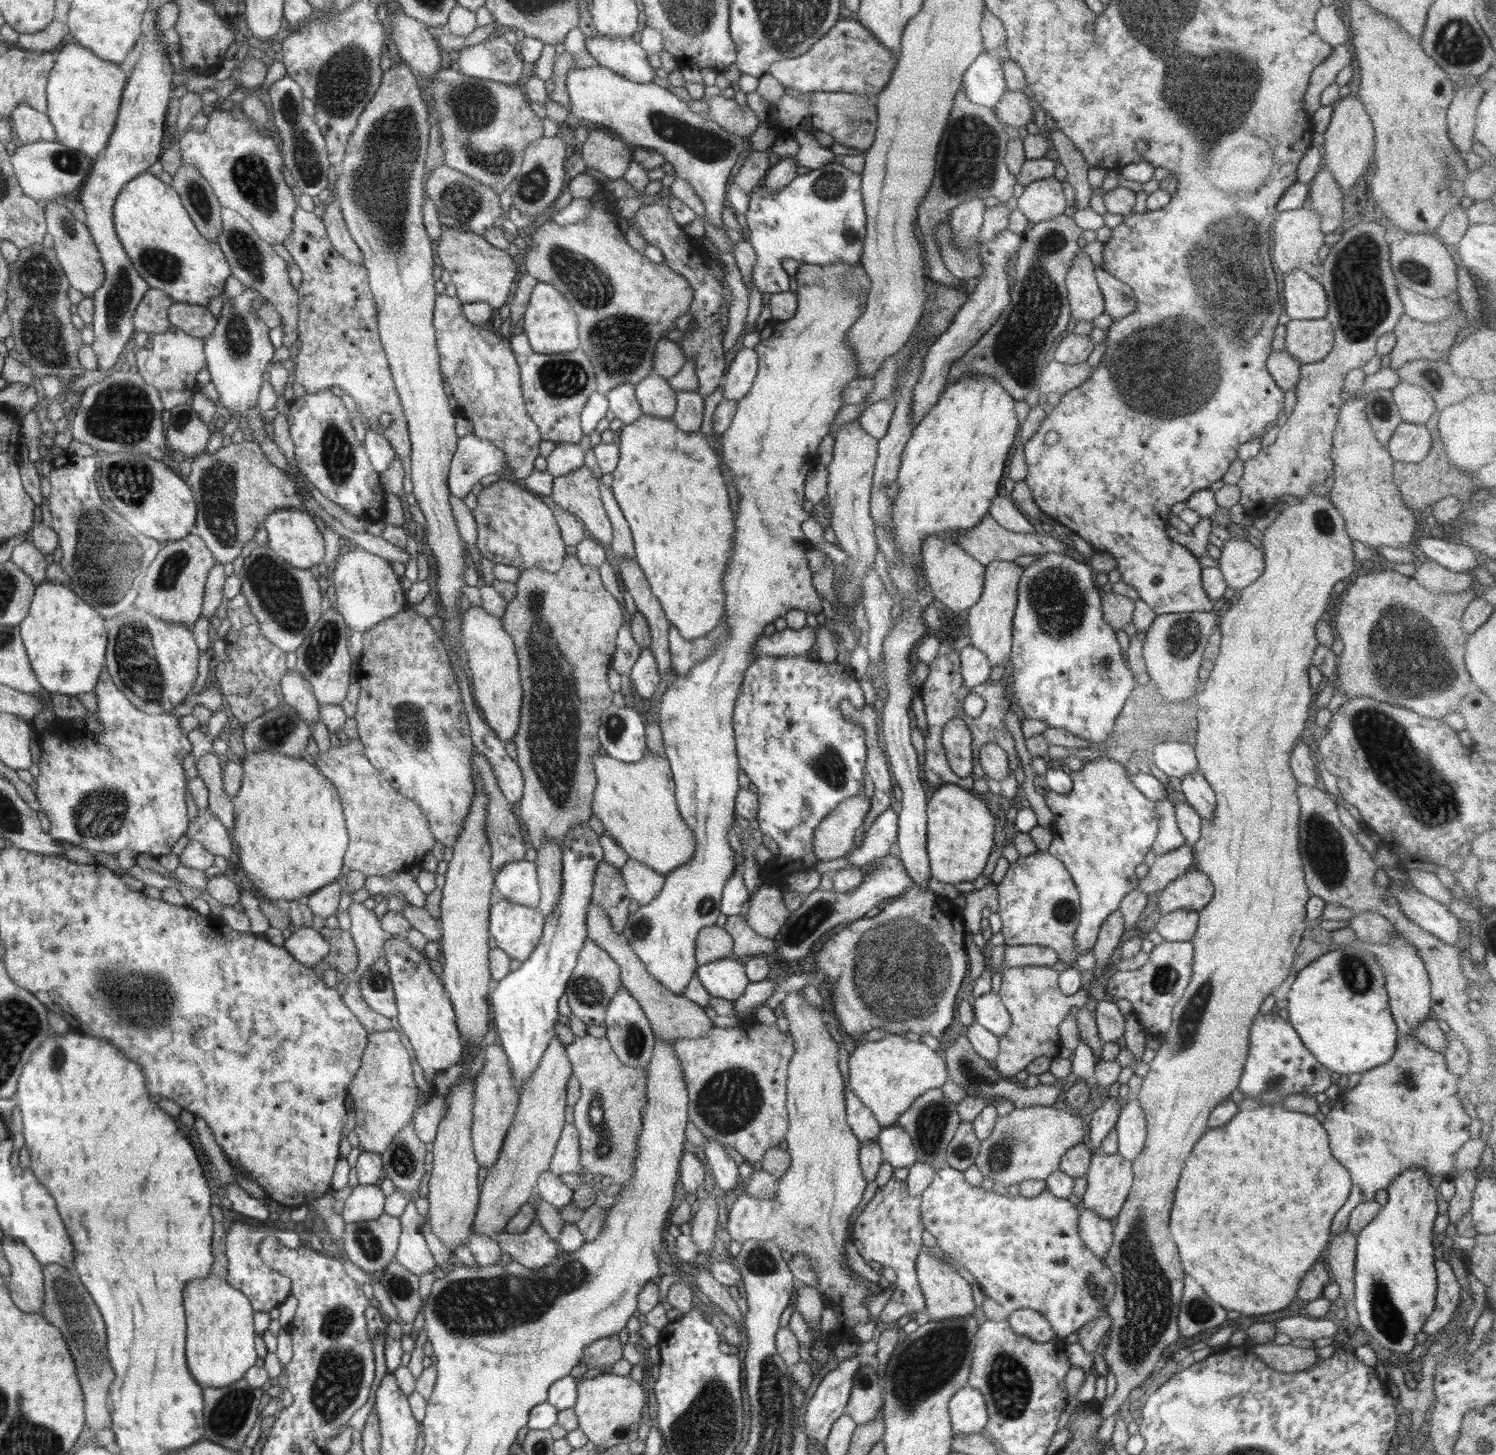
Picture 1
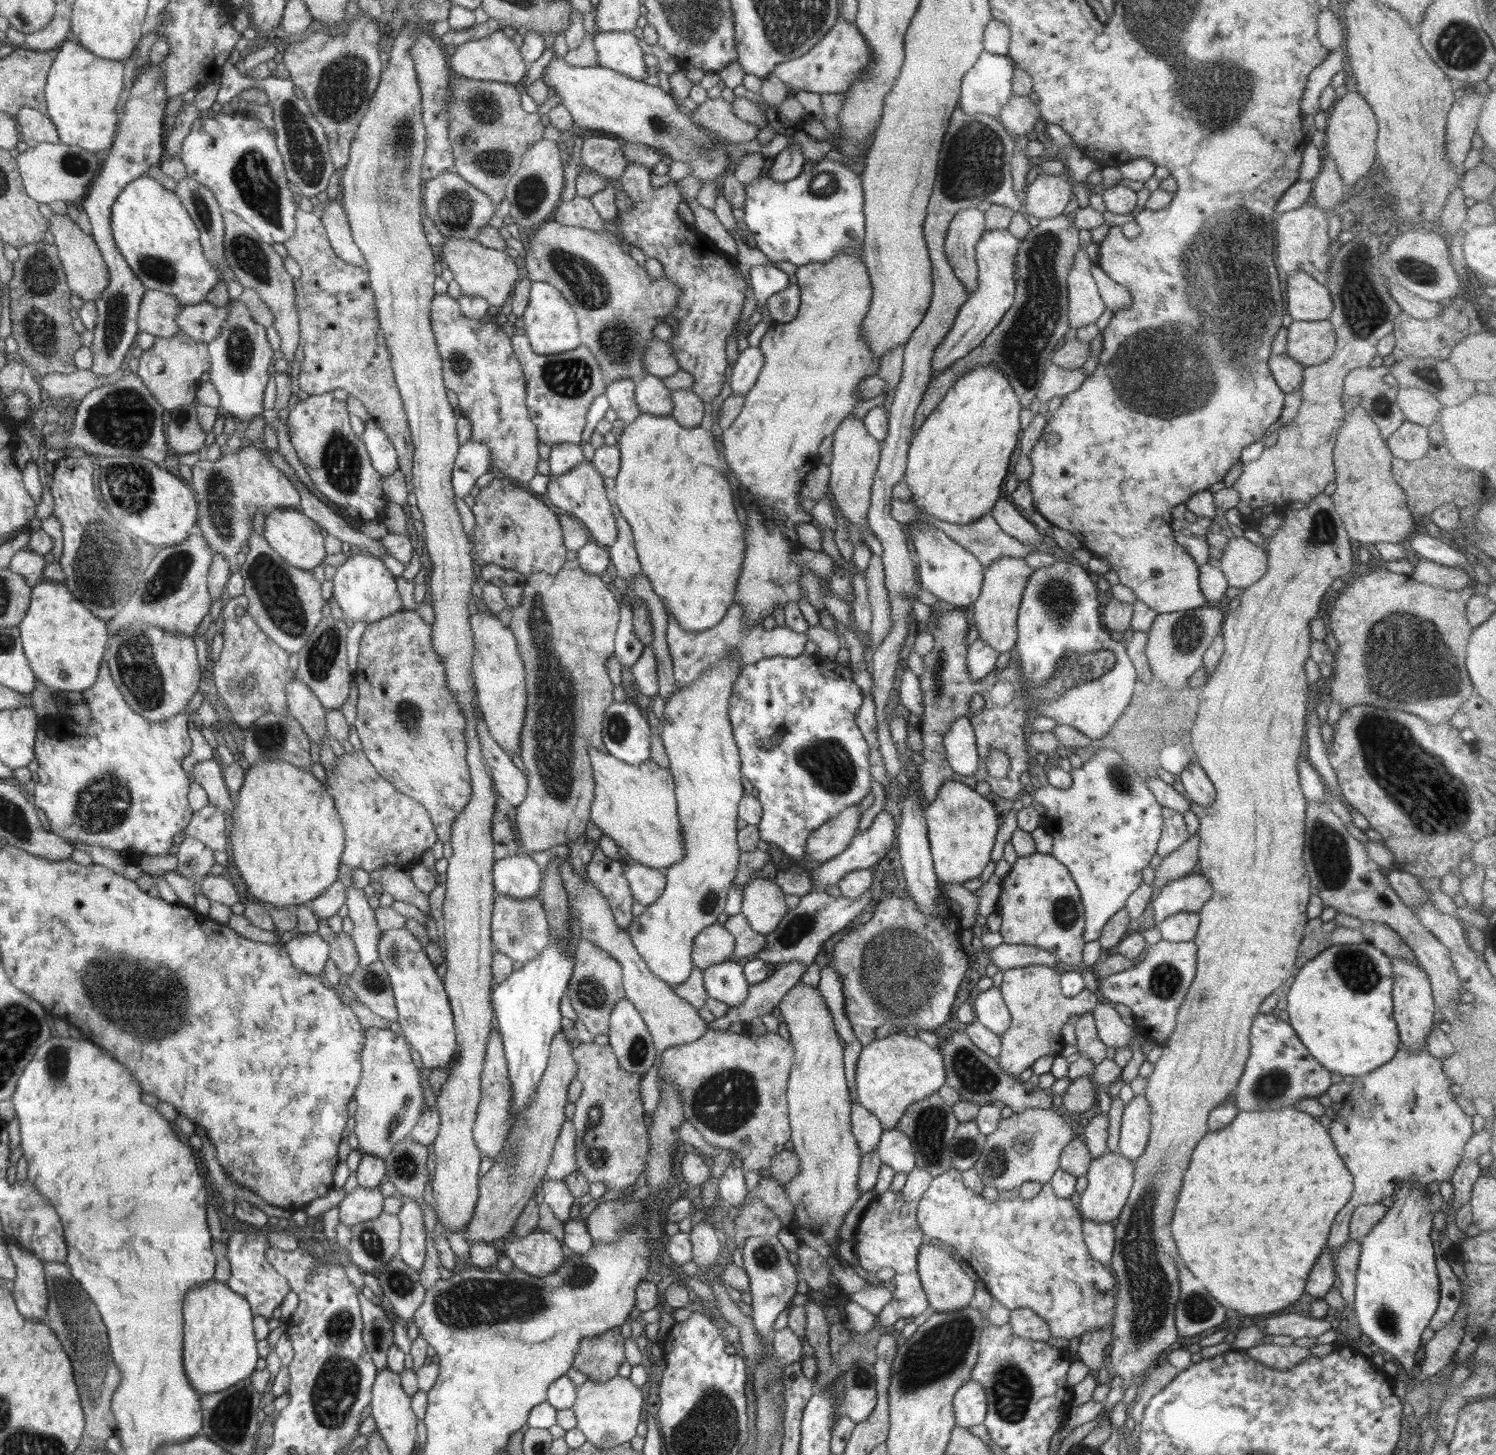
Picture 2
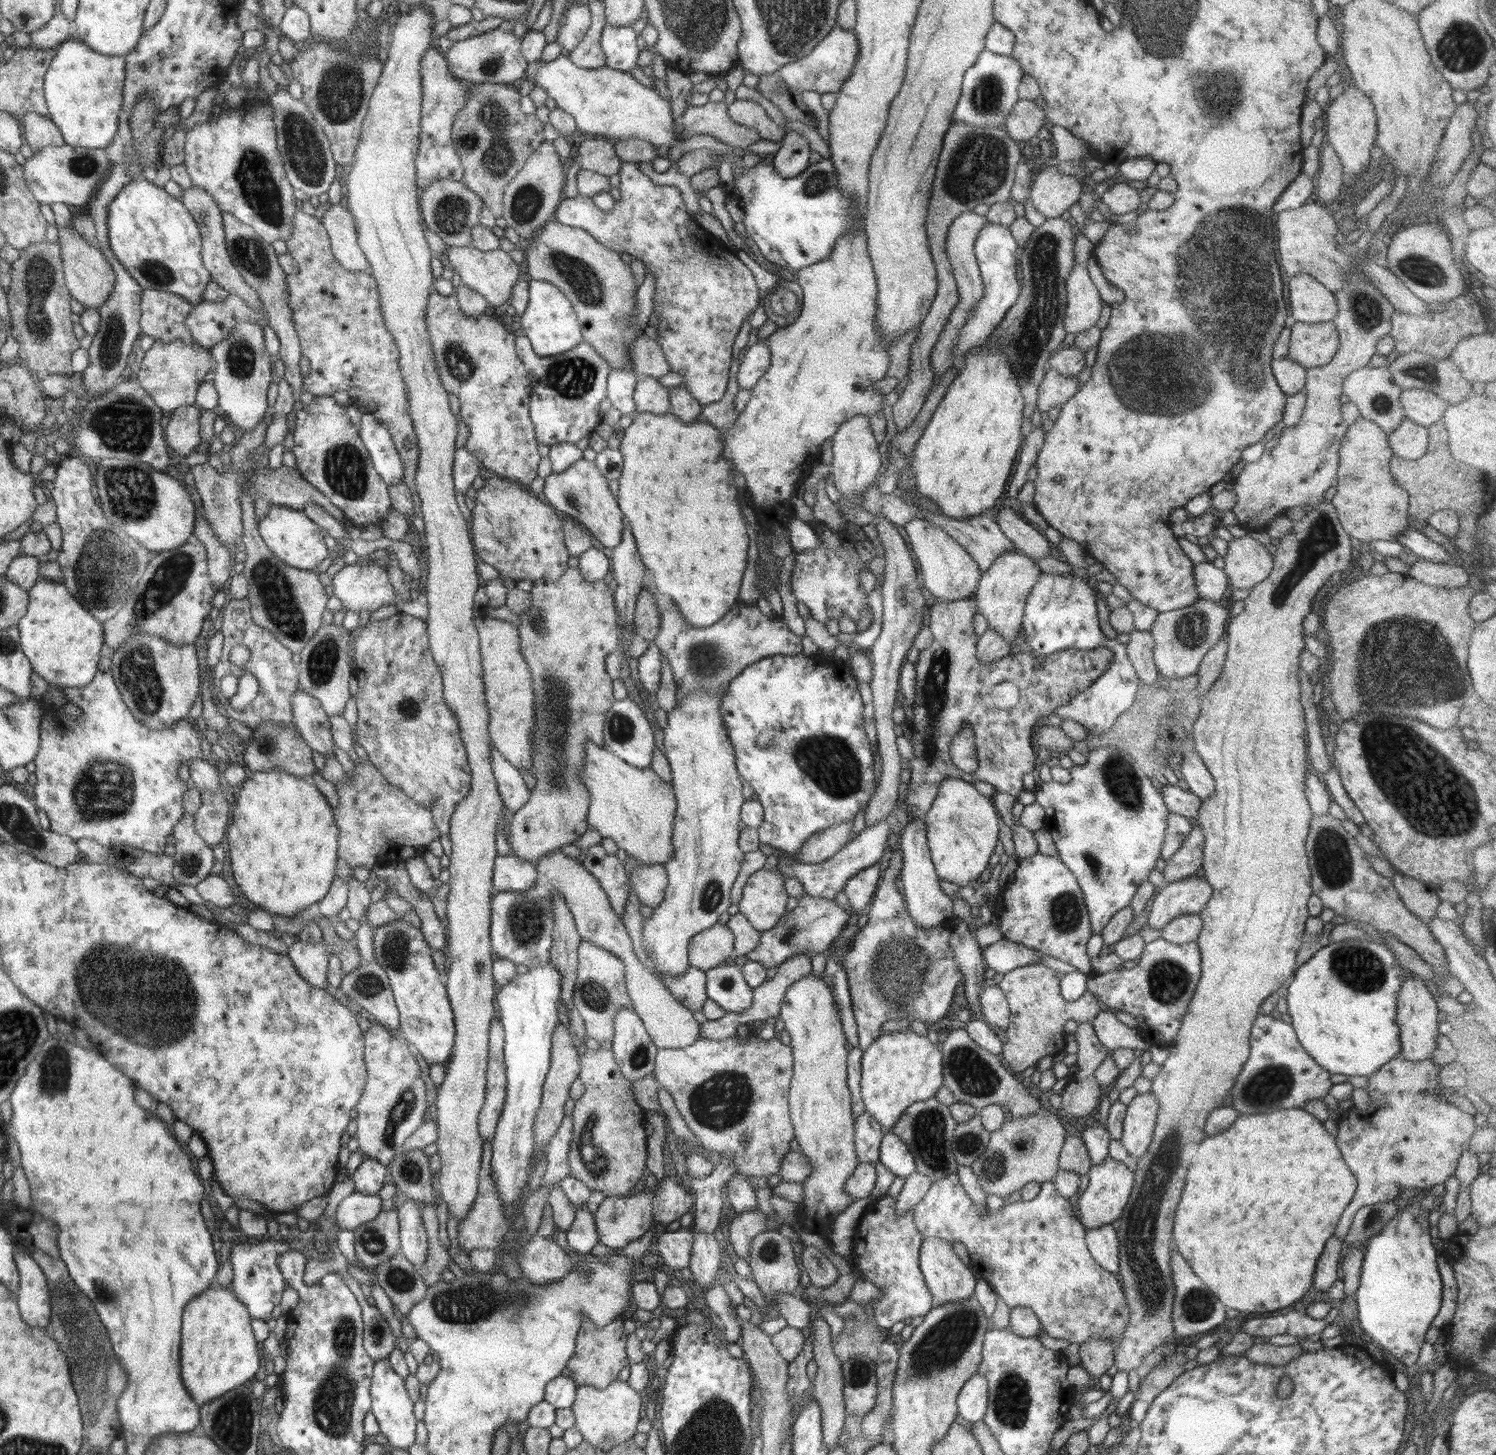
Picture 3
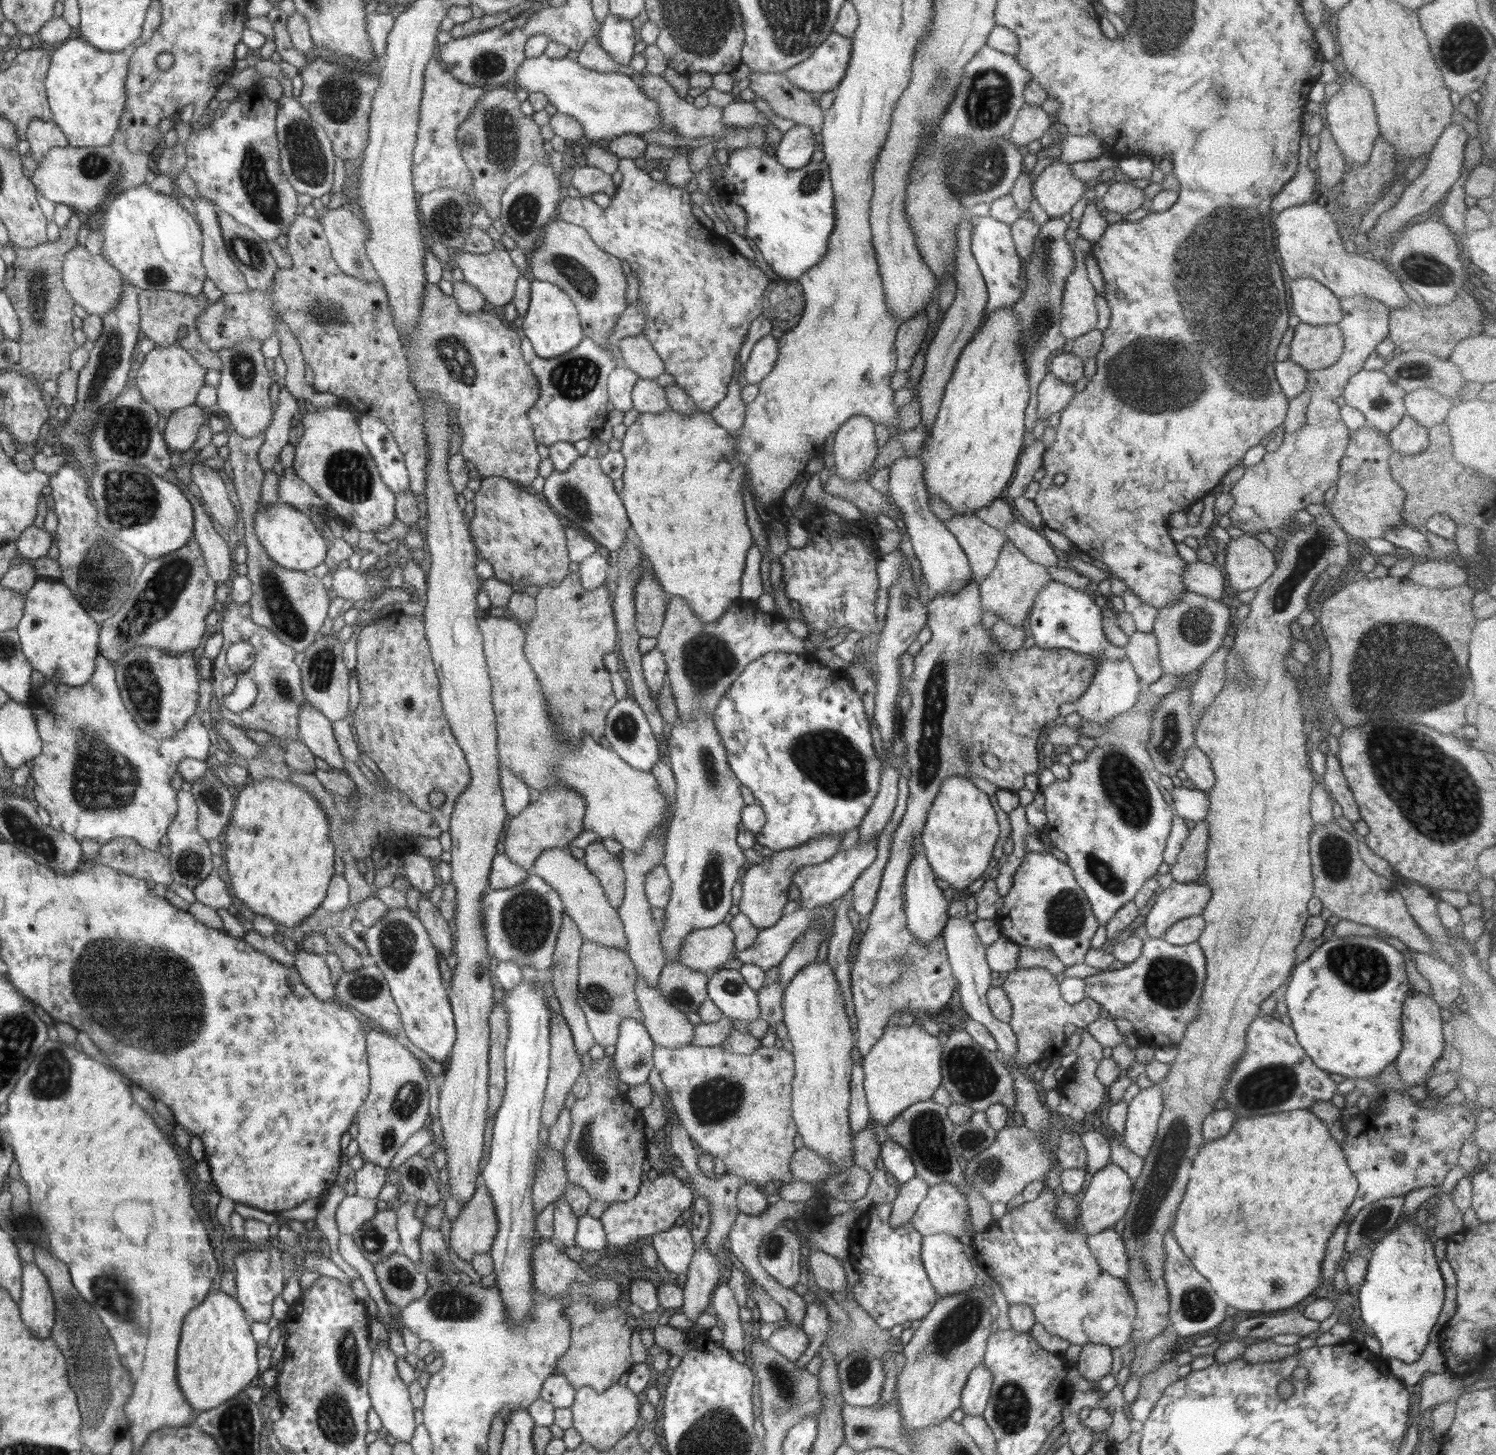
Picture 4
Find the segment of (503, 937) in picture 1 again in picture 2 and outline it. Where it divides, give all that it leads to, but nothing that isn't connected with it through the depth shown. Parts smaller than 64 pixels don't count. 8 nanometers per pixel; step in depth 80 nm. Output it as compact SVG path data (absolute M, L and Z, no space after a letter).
M502 894L495 896L491 916L491 939L497 952L509 956L513 961L526 964L538 958L550 939L549 924L540 897L520 900Z

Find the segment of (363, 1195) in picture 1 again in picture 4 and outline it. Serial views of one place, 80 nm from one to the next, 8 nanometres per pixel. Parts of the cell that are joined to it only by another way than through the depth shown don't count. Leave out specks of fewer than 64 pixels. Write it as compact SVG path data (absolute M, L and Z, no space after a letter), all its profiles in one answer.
M357 1194L344 1197L335 1212L338 1231L353 1236L366 1222L374 1218L376 1211L376 1198L362 1198Z

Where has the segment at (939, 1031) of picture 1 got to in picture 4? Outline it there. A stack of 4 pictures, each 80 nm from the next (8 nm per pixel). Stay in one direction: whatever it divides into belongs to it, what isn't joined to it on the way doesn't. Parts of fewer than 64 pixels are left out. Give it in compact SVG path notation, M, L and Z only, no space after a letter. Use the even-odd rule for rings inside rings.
M970 581L955 593L932 594L926 605L927 627L932 631L930 642L913 657L914 674L912 680L903 680L902 692L910 696L910 709L902 717L902 741L908 746L905 754L909 764L910 793L907 809L901 823L893 832L889 846L889 859L876 894L874 908L867 916L868 927L859 944L856 958L852 960L851 989L857 1018L855 1046L865 1057L883 1035L892 1014L904 1012L924 1012L937 1014L944 1010L952 992L957 987L944 944L943 933L934 940L922 944L909 931L905 915L904 881L908 865L913 857L913 838L921 836L928 811L934 802L942 781L947 776L984 778L998 789L1018 792L1025 786L1026 774L1034 774L1039 769L1038 738L1046 724L1058 718L1058 709L1064 702L1074 702L1090 687L1096 676L1097 660L1090 655L1082 655L1066 649L1042 650L1034 645L1015 652L1002 652L990 638L990 631L982 623L982 608L979 583ZM990 752L998 758L1000 769L990 769L982 763L982 755Z

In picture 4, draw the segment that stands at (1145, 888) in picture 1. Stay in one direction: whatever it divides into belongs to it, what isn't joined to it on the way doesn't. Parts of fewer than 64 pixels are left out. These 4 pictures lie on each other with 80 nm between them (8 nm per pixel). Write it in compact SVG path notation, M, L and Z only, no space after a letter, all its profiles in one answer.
M1198 821L1186 837L1176 864L1170 866L1169 872L1176 882L1196 883L1203 880L1208 839L1208 823Z

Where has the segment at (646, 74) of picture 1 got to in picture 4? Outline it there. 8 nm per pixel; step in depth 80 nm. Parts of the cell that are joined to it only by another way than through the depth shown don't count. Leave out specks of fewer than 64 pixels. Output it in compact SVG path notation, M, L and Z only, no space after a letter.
M608 14L601 23L599 40L602 48L622 66L629 65L634 56L636 33L632 27L631 19L623 19Z

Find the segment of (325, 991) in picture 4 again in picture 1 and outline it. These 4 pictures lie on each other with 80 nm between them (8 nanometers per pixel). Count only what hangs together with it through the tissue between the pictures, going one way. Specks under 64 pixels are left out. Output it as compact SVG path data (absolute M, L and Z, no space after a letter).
M310 926L292 928L292 935L285 940L285 949L300 964L314 967L329 953L329 942Z

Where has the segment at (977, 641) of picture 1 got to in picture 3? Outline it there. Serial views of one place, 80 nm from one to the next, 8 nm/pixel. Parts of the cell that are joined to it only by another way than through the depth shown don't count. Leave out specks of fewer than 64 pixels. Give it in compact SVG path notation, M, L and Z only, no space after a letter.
M1018 551L1003 552L993 565L981 574L974 596L977 602L976 612L984 616L988 630L998 632L1006 642L1010 642L1010 646L1022 629L1024 606L1040 575L1041 568L1034 560Z

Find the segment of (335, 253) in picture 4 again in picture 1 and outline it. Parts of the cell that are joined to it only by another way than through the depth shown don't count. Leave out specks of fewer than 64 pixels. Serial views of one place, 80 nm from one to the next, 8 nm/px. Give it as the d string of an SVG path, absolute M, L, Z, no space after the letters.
M330 200L326 203L326 212L322 216L322 221L333 247L346 260L361 264L363 262L362 251L348 232L341 210L335 201Z

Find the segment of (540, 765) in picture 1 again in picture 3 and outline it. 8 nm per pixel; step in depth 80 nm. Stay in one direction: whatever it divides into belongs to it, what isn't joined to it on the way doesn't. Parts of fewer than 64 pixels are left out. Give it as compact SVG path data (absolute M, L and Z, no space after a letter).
M568 567L558 580L550 580L549 578L541 578L537 582L533 582L533 589L531 594L531 605L528 607L524 614L520 614L520 626L516 627L518 636L520 638L520 652L524 661L530 670L530 678L532 678L532 690L534 690L534 710L535 710L535 728L533 728L532 739L532 762L534 776L530 783L534 786L531 789L530 798L522 808L519 808L512 822L510 822L510 836L508 842L511 846L511 852L518 858L529 860L536 863L541 857L550 851L556 851L561 846L573 844L577 841L584 832L590 828L587 823L587 816L589 811L589 802L591 801L590 793L586 785L579 777L583 764L586 762L586 742L592 742L596 746L604 747L603 728L605 723L605 716L608 709L614 704L615 698L613 697L613 680L608 675L605 667L605 659L608 654L619 652L618 636L620 636L619 617L616 611L615 602L613 599L613 591L608 589L608 585L603 580L596 582L586 582L583 574L577 567Z

